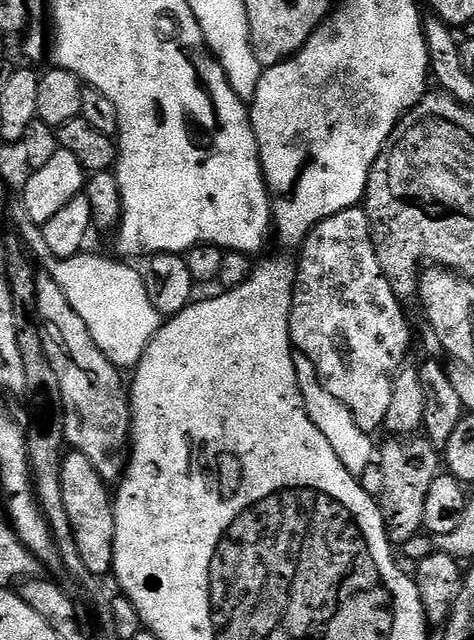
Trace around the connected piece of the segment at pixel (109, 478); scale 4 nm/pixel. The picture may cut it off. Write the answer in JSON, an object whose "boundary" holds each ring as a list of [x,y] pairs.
{"boundary":[[[42,276],[36,278],[36,317],[40,335],[44,341],[44,351],[54,368],[54,376],[58,380],[60,401],[64,408],[64,440],[72,450],[82,452],[90,464],[102,476],[104,481],[112,484],[123,478],[126,469],[126,455],[130,450],[132,437],[132,400],[126,378],[104,353],[94,344],[94,336],[86,328],[82,316],[74,312],[68,299],[68,291],[55,277]]]}

